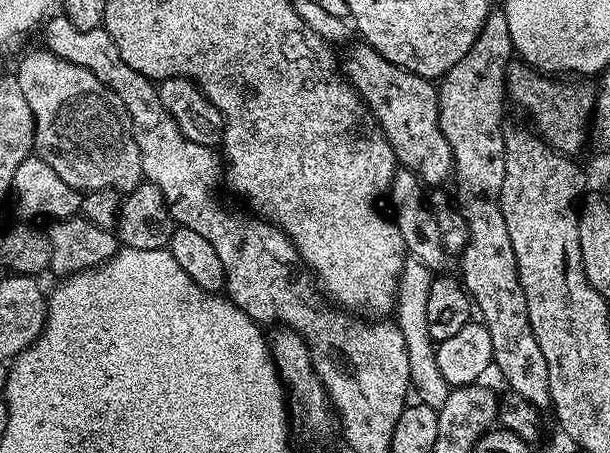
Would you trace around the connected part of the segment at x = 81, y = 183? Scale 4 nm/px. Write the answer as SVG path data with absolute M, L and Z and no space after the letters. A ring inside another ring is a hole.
M48 48L30 50L18 62L16 81L20 84L20 92L24 92L24 100L28 100L28 108L32 108L33 149L37 157L44 159L48 168L64 180L64 184L79 192L109 189L129 192L144 181L142 153L134 139L134 126L128 112L122 101L87 66L72 64Z

